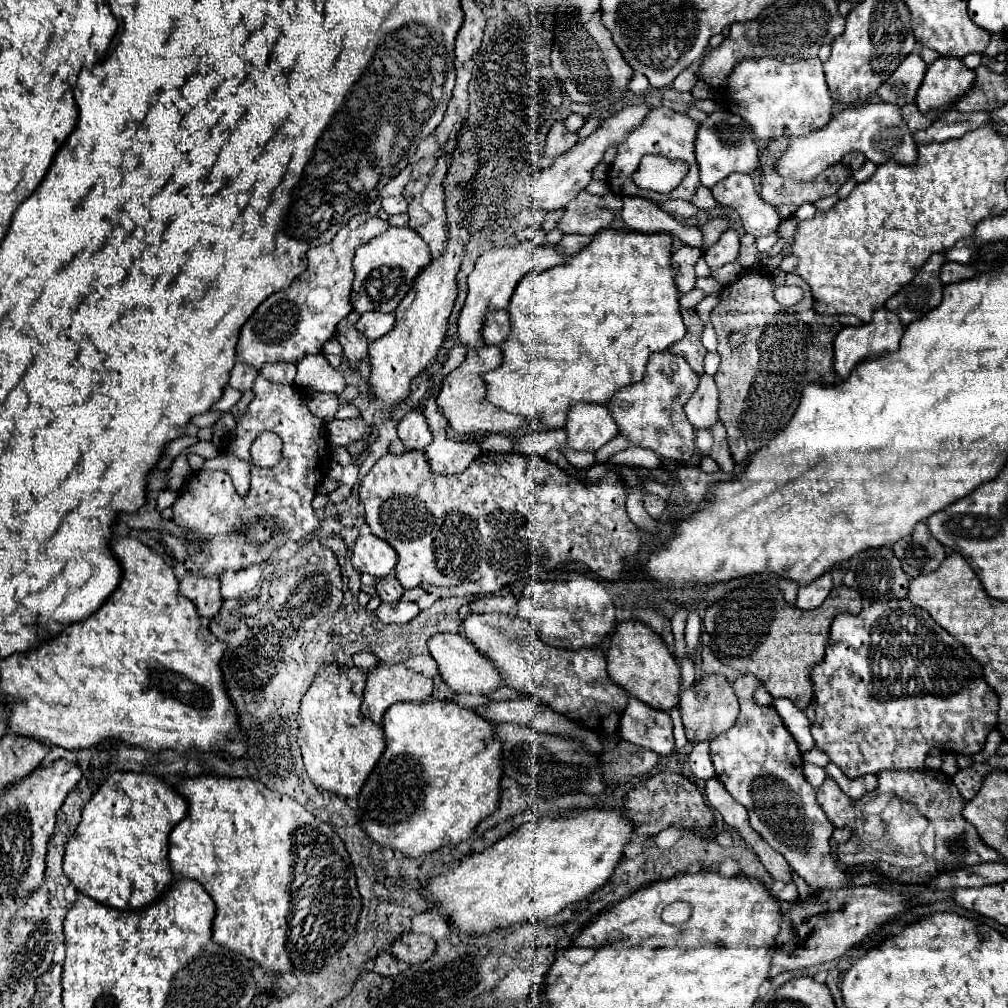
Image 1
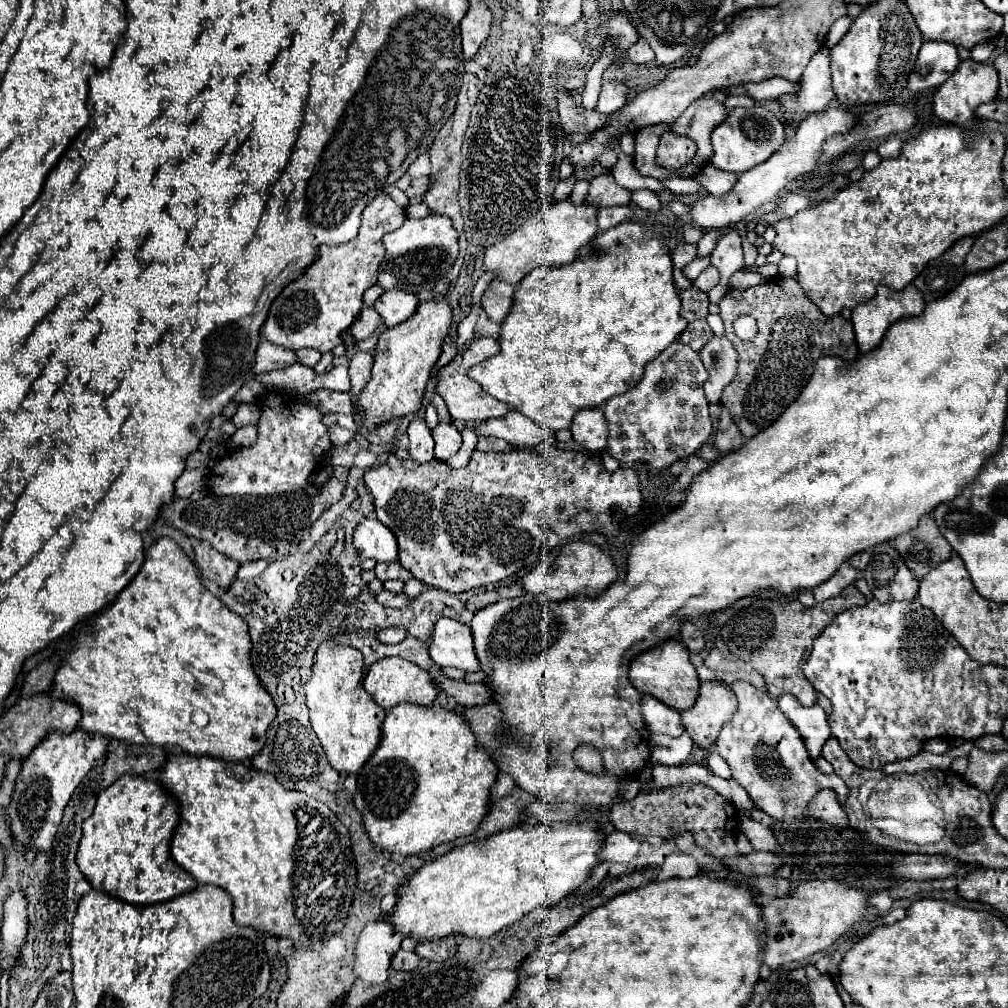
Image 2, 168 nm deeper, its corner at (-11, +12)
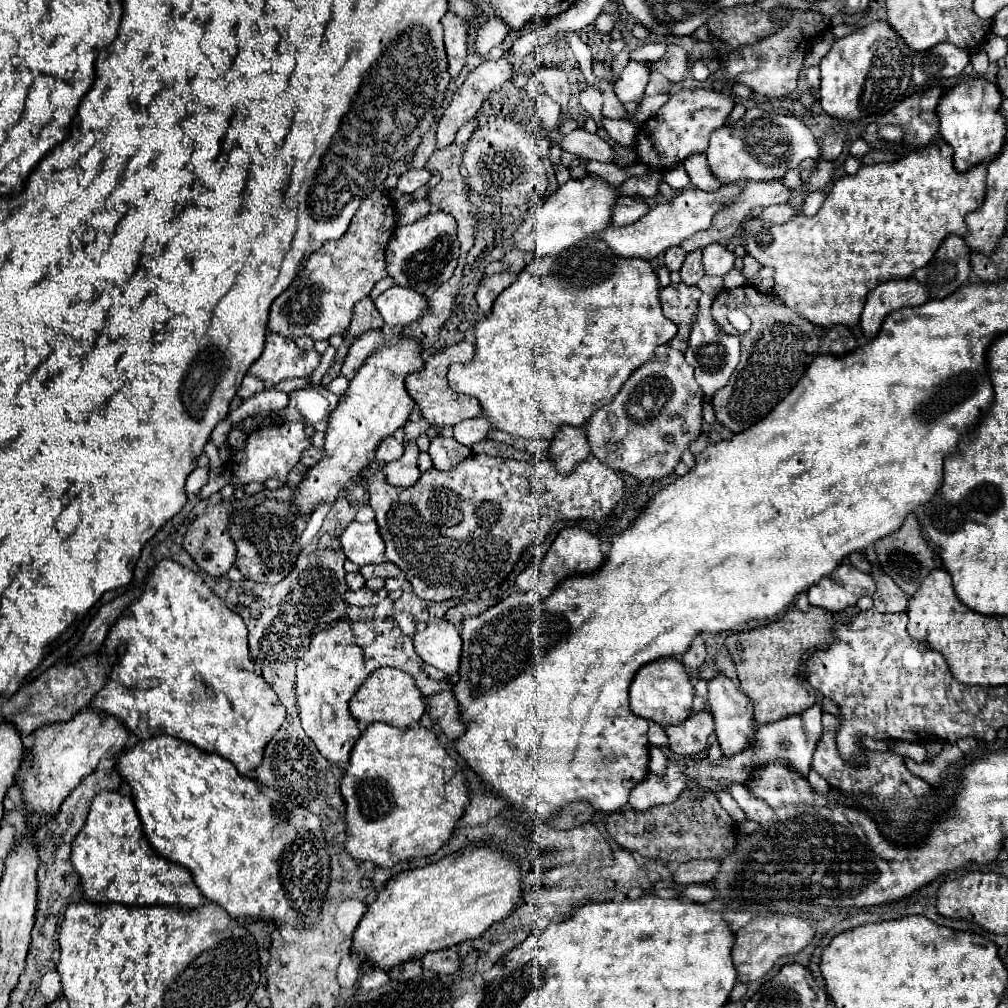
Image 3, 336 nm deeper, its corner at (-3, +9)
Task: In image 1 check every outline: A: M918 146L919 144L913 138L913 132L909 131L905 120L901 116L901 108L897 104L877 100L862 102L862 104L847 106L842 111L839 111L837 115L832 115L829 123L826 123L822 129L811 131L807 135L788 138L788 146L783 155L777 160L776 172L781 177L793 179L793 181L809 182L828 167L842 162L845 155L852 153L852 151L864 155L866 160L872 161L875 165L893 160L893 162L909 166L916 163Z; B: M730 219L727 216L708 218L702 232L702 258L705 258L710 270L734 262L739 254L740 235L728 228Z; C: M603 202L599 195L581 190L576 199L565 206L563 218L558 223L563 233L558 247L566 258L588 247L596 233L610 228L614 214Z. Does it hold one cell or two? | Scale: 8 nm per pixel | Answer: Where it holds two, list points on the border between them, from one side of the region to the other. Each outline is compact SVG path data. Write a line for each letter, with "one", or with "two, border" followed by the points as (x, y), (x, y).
A: one
B: two, border (728, 230), (715, 241), (702, 252)
C: two, border (563, 234), (578, 233), (592, 236)

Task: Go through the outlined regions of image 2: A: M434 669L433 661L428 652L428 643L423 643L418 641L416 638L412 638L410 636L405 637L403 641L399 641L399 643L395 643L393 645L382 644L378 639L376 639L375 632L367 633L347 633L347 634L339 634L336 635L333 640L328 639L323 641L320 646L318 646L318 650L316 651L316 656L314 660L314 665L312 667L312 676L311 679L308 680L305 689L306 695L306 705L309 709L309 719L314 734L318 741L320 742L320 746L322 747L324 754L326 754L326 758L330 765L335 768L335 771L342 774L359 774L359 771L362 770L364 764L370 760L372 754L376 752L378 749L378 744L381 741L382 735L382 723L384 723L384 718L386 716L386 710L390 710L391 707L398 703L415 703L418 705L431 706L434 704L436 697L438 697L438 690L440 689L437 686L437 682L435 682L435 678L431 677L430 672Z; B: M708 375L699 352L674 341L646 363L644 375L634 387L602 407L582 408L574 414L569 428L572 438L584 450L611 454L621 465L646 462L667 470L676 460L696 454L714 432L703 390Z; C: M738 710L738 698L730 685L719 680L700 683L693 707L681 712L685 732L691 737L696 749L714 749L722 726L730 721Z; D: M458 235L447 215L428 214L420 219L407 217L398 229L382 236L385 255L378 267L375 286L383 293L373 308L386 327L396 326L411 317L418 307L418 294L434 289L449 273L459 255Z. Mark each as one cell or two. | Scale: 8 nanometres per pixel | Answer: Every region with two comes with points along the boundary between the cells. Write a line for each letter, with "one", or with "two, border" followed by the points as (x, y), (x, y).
A: two, border (429, 672), (401, 656), (390, 655), (377, 660), (367, 670), (363, 686), (385, 710)
B: two, border (602, 407), (604, 419), (608, 423), (606, 451)
C: one
D: two, border (383, 292), (398, 289), (412, 292), (416, 296)

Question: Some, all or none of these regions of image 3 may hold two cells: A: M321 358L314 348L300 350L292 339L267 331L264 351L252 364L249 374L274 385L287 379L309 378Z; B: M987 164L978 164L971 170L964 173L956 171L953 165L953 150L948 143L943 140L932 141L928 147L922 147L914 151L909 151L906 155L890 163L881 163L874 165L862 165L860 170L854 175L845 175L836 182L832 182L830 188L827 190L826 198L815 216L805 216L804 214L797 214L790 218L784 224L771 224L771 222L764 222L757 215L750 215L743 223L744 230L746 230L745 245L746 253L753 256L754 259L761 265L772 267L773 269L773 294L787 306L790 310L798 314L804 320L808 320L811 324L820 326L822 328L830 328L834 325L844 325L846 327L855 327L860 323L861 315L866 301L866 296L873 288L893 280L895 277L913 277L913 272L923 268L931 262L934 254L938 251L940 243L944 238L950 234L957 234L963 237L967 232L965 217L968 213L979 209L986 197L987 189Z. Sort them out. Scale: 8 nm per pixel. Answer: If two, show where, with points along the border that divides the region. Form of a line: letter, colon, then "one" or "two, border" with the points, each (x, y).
A: one
B: one

